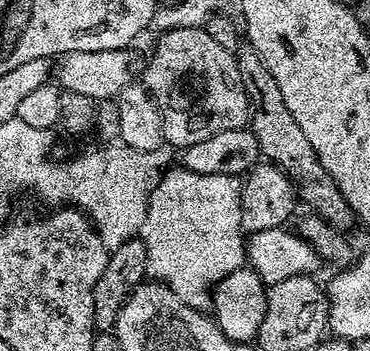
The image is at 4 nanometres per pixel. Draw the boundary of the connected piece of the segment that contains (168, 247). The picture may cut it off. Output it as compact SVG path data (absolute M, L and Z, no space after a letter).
M170 167L161 174L159 183L149 193L149 206L147 207L147 215L143 219L143 227L139 234L139 240L147 247L147 265L145 272L154 282L166 285L171 291L175 291L175 295L179 295L179 299L183 299L183 303L187 303L191 307L205 311L212 306L213 289L223 280L232 269L240 269L247 261L247 237L241 227L241 185L238 178L231 175L199 175L195 171L184 167Z

